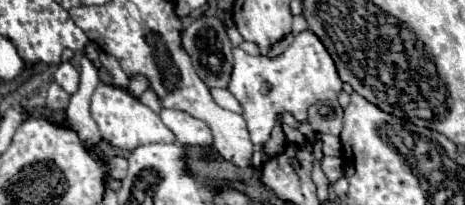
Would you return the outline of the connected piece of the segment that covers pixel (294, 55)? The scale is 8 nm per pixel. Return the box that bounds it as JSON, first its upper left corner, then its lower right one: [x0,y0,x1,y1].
[227,30,341,144]

